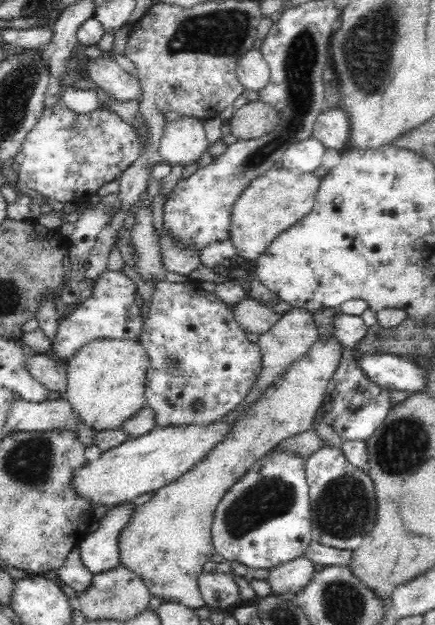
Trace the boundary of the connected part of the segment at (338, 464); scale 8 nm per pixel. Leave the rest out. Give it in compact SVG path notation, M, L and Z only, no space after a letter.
M322 446L306 460L306 478L312 504L312 542L356 552L378 520L374 480L364 470L346 462L342 450Z

